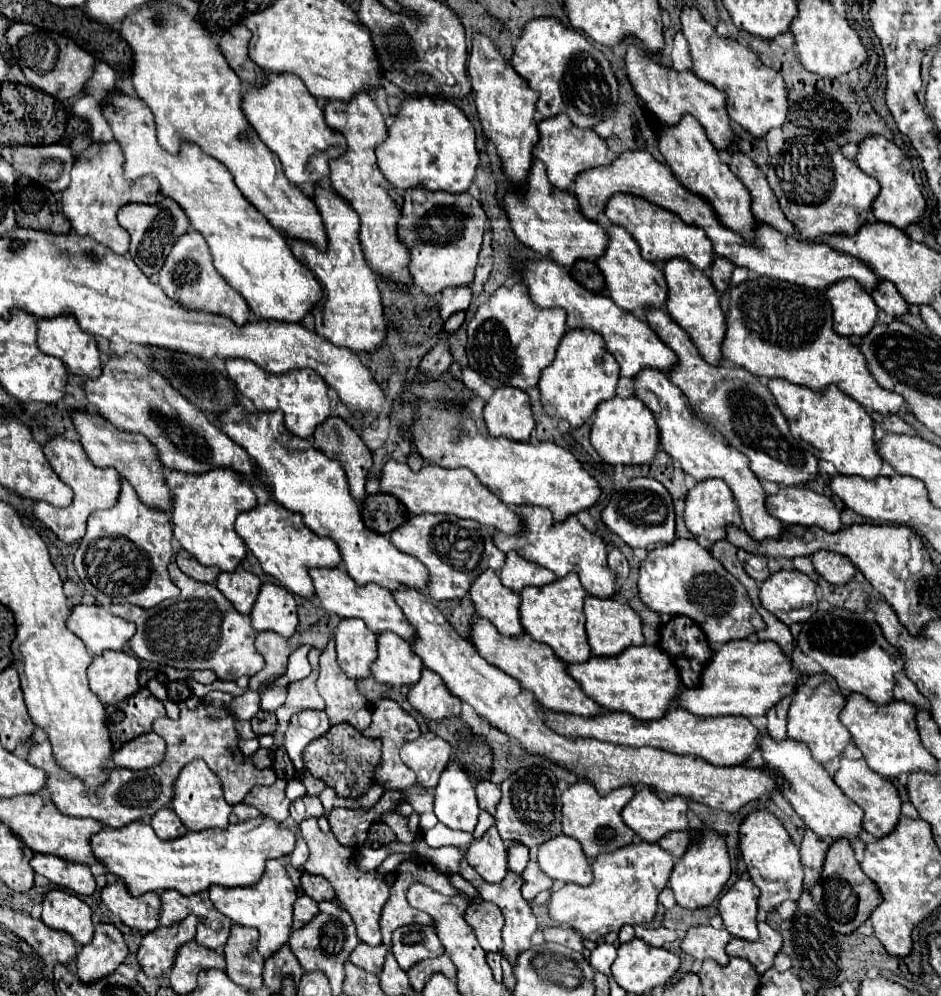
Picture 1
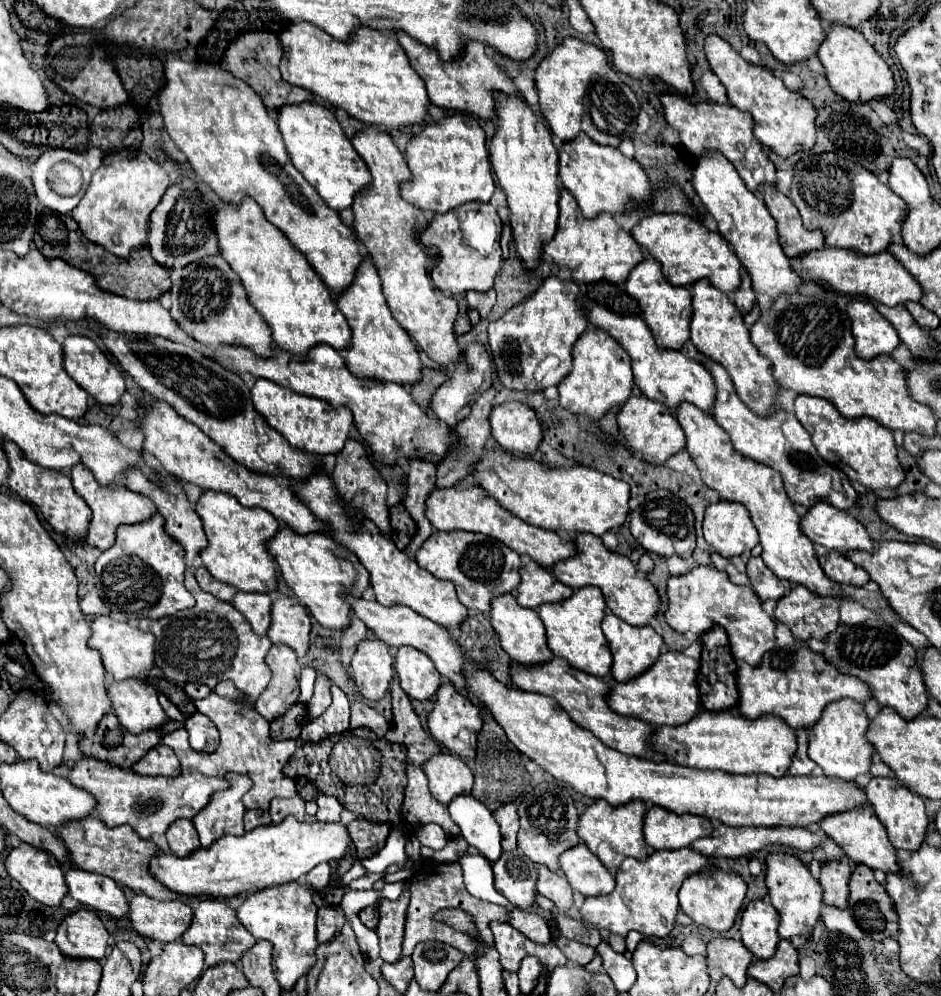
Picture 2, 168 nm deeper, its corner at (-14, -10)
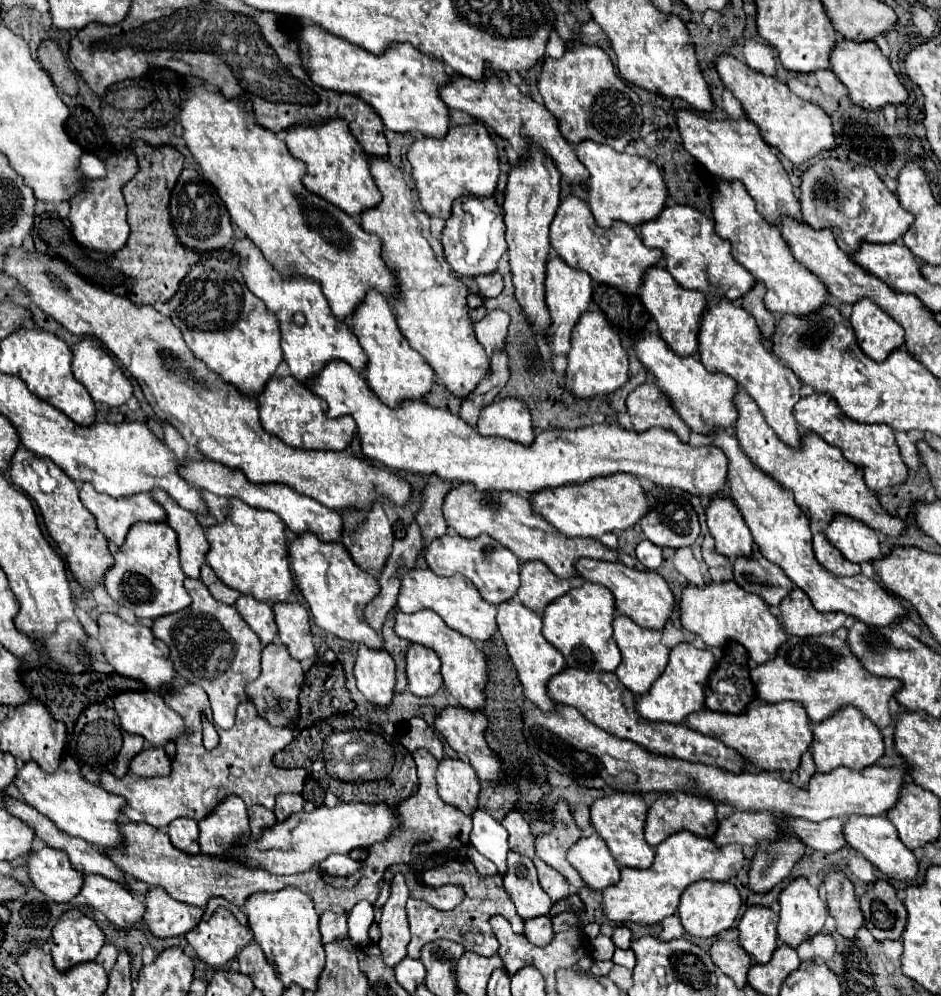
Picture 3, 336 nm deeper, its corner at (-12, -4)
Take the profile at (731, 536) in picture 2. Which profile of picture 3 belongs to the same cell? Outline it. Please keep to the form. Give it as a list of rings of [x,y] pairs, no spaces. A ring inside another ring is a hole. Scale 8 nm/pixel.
[[[712,498],[706,508],[706,524],[716,542],[716,552],[728,558],[738,558],[740,554],[752,552],[754,538],[732,498]]]

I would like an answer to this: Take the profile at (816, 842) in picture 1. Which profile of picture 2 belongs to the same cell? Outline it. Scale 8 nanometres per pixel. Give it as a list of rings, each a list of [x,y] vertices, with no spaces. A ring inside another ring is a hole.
[[[846,858],[822,864],[820,884],[824,888],[824,904],[840,908],[840,910],[848,908],[850,874],[852,874],[852,868]]]

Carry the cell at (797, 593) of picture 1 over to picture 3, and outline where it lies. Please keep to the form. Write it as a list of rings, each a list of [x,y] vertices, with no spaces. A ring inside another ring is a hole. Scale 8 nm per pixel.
[[[794,588],[780,602],[780,620],[788,634],[794,636],[820,636],[832,634],[844,626],[844,612],[818,612],[804,590]]]

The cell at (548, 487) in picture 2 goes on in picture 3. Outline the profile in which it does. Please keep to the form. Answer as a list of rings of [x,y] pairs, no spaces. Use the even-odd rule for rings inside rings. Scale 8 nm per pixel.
[[[612,474],[606,478],[592,478],[592,482],[560,486],[556,490],[540,490],[528,500],[534,514],[548,520],[568,538],[598,538],[612,530],[628,530],[648,512],[646,492],[632,474]]]

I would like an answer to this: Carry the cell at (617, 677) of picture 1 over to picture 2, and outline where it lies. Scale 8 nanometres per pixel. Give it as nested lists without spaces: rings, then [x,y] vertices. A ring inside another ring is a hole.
[[[666,652],[658,658],[654,668],[648,668],[638,678],[626,684],[614,684],[610,692],[610,708],[622,716],[640,718],[654,726],[678,726],[692,720],[700,710],[700,692],[698,692],[698,670],[700,662],[682,654],[682,652]]]

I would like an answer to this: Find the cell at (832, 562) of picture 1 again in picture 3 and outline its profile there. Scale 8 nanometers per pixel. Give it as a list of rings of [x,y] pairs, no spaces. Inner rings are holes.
[[[824,534],[814,536],[814,554],[816,554],[816,560],[836,576],[860,574],[860,564],[848,562],[848,558],[844,558],[844,554],[840,554],[840,550],[836,550],[828,544]]]

